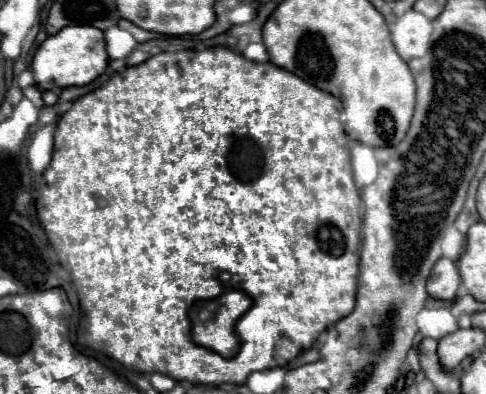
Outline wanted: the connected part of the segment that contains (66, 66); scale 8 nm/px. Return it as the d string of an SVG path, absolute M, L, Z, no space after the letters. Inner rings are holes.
M75 24L59 30L55 36L49 36L33 56L33 78L35 86L41 92L53 88L69 88L69 86L85 86L93 82L105 70L107 50L105 50L105 34L99 28L91 28L89 24Z

